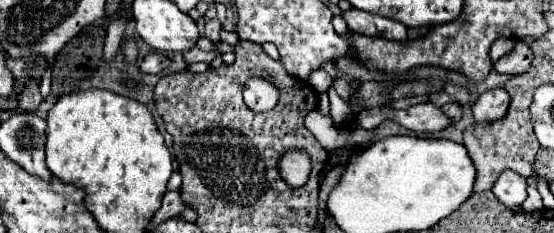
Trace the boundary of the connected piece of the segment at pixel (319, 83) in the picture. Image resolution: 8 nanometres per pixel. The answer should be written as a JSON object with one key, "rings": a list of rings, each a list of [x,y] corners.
{"rings":[[[313,70],[313,74],[309,76],[309,84],[317,90],[317,92],[325,92],[331,86],[331,76],[325,70]]]}

